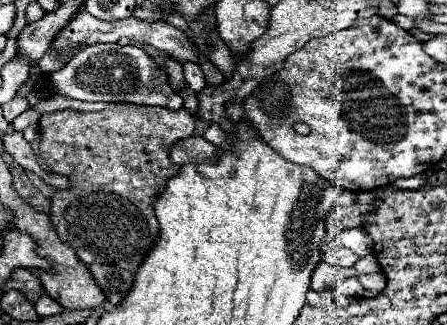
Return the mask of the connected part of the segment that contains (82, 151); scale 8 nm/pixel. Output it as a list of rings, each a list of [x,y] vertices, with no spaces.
[[[112,103],[108,109],[92,111],[92,113],[72,111],[72,109],[42,113],[38,125],[40,125],[40,159],[48,165],[48,169],[52,173],[64,175],[70,181],[68,189],[56,189],[54,195],[52,195],[52,207],[50,207],[52,223],[54,223],[54,229],[58,231],[60,239],[64,243],[68,243],[76,251],[80,261],[86,263],[86,265],[90,265],[90,263],[108,263],[108,265],[116,265],[116,267],[122,267],[122,269],[128,269],[128,271],[136,271],[140,261],[146,257],[148,249],[152,249],[152,245],[156,243],[156,237],[158,237],[158,221],[156,221],[156,217],[152,213],[152,199],[164,189],[166,181],[172,175],[176,175],[176,171],[178,171],[178,165],[174,165],[168,159],[168,149],[172,147],[174,141],[190,137],[190,113],[188,113],[188,109],[182,107],[182,109],[174,111],[174,109],[168,109],[168,107],[138,107],[138,105],[128,105],[128,103]]]

